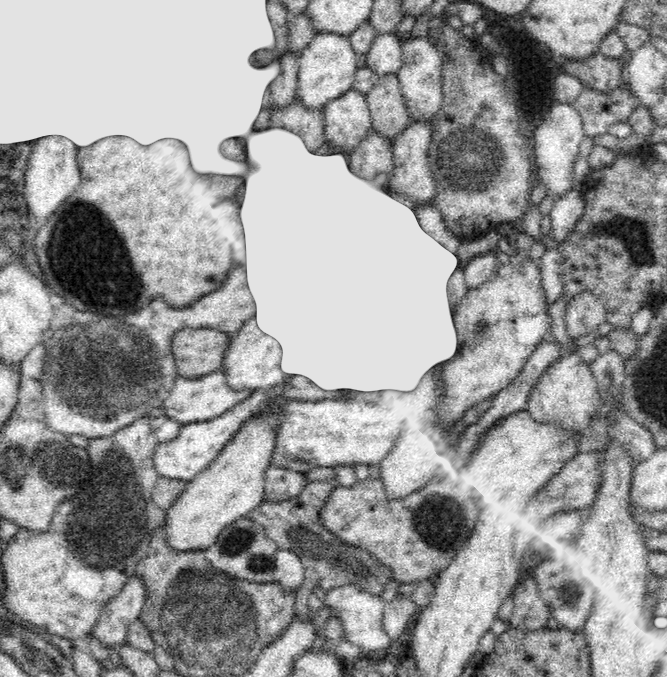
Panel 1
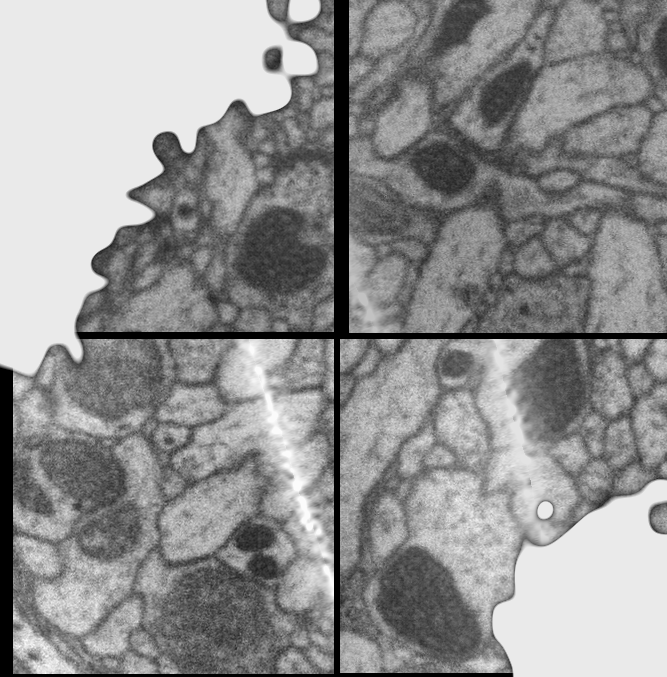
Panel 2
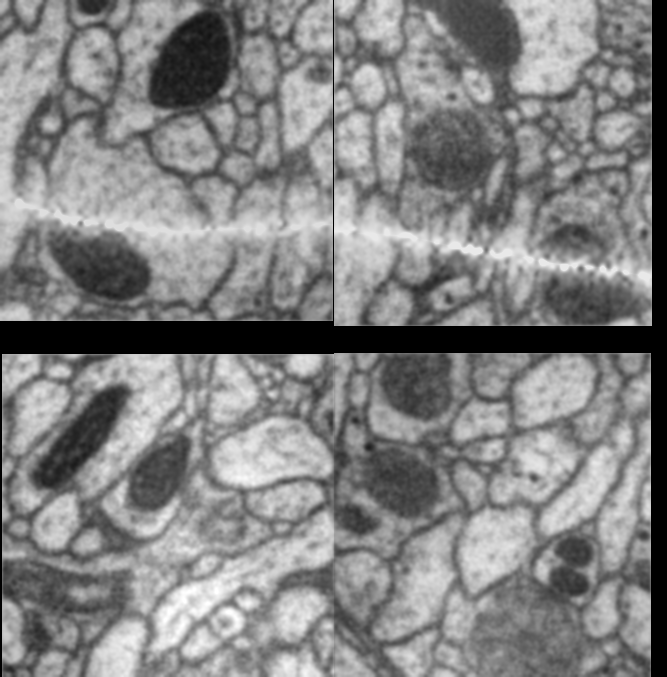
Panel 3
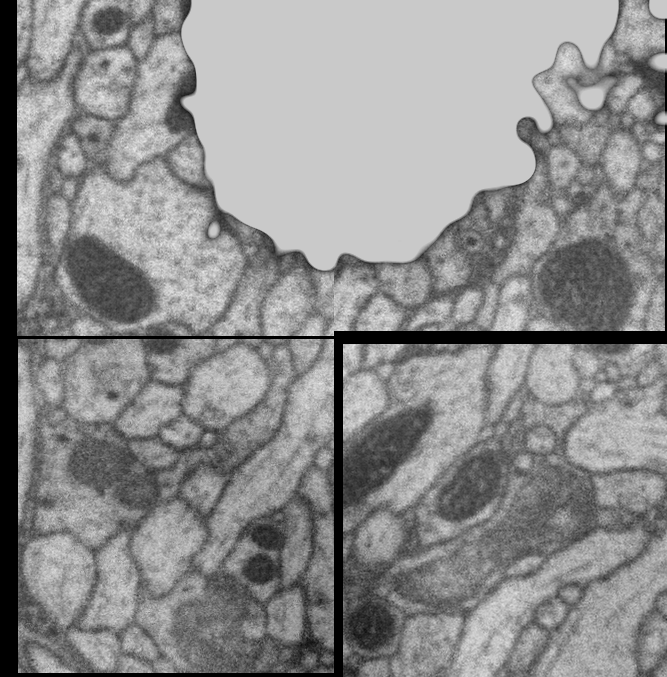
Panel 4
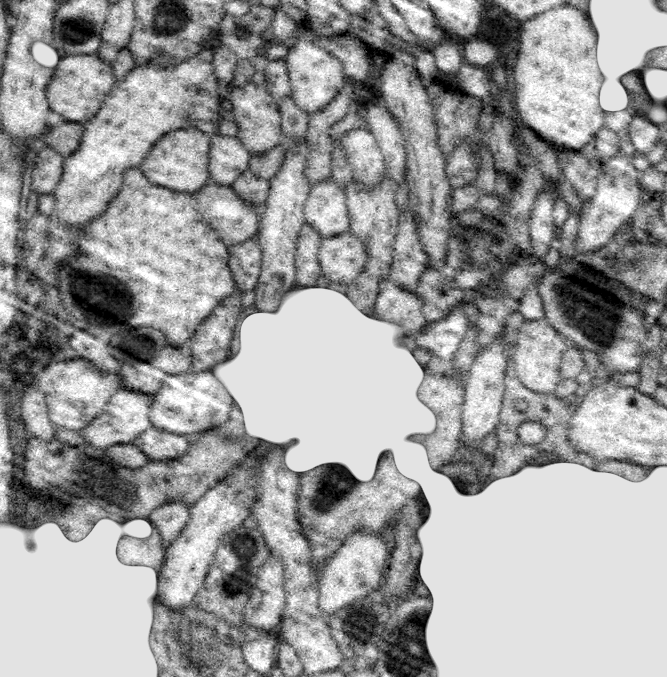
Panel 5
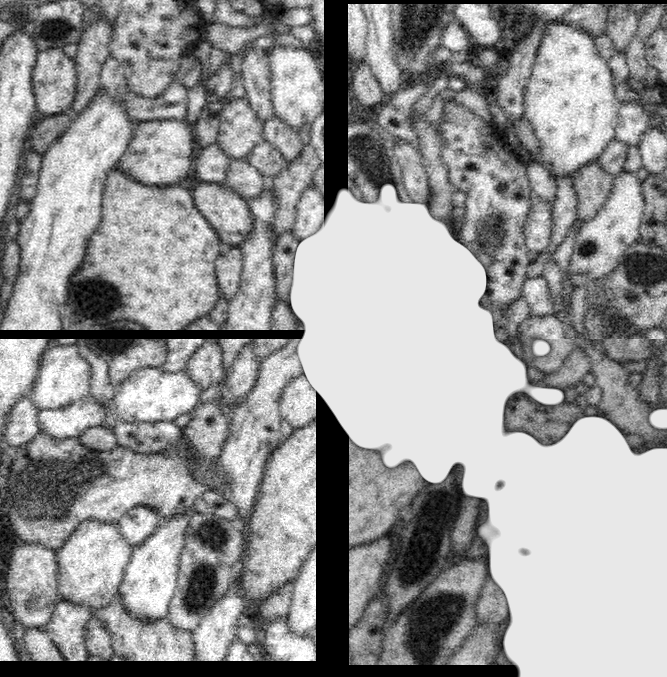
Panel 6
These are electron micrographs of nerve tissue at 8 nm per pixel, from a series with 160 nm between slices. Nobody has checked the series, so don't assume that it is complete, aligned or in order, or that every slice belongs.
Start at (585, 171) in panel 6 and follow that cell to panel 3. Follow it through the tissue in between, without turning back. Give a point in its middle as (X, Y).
(576, 112)

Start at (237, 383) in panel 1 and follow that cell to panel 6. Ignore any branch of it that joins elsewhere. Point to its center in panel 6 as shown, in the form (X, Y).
(150, 394)

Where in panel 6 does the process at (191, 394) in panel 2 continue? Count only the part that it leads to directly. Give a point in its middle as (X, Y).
(70, 422)

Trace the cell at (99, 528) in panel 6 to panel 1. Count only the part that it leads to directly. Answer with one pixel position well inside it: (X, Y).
(234, 485)

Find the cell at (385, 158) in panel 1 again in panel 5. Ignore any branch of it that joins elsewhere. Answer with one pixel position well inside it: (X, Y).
(343, 258)

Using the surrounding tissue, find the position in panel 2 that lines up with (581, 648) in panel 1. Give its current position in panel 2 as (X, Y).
(584, 286)

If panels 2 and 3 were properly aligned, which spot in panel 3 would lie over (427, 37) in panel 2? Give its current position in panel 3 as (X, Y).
(93, 409)

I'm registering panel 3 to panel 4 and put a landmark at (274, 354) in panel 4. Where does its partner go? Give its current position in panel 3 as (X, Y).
(582, 375)

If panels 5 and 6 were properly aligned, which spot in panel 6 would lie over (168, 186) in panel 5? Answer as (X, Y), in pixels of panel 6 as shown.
(158, 177)

